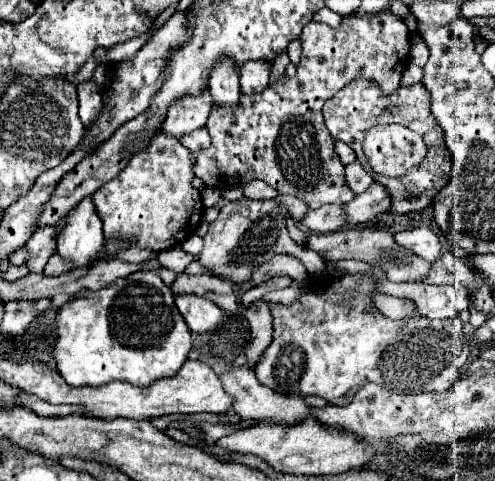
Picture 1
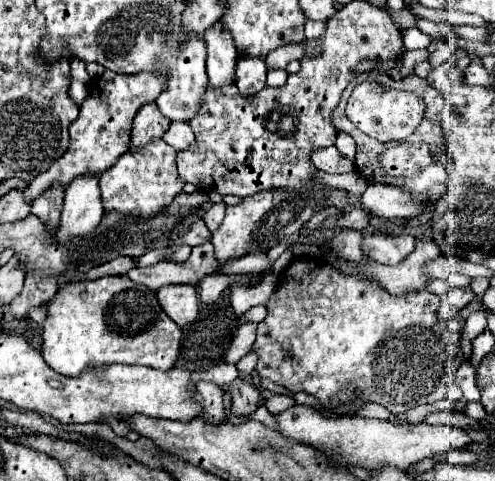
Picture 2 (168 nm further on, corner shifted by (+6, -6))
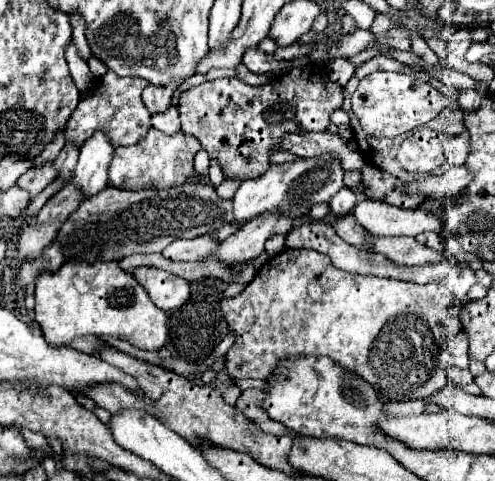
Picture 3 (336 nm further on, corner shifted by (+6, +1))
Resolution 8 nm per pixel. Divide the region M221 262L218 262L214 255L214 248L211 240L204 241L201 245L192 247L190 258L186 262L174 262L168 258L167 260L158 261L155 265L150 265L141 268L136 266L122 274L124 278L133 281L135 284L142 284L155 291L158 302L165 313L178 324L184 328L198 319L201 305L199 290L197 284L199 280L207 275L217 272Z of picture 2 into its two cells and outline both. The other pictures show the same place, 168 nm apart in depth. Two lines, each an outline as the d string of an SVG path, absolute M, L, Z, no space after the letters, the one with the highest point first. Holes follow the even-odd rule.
M207 240L201 245L192 247L190 258L186 262L174 262L168 258L158 261L155 265L143 268L136 266L122 276L135 284L142 284L151 291L157 292L161 287L171 284L197 286L202 277L217 272L221 264L215 258L211 240Z
M171 284L156 292L162 309L181 328L194 323L199 317L201 301L197 289L195 285Z

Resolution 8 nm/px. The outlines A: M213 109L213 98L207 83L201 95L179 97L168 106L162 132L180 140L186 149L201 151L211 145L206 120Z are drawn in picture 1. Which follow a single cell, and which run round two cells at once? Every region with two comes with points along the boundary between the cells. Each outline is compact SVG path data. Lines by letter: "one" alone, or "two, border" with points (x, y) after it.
A: two, border (205, 126), (183, 134), (178, 139)

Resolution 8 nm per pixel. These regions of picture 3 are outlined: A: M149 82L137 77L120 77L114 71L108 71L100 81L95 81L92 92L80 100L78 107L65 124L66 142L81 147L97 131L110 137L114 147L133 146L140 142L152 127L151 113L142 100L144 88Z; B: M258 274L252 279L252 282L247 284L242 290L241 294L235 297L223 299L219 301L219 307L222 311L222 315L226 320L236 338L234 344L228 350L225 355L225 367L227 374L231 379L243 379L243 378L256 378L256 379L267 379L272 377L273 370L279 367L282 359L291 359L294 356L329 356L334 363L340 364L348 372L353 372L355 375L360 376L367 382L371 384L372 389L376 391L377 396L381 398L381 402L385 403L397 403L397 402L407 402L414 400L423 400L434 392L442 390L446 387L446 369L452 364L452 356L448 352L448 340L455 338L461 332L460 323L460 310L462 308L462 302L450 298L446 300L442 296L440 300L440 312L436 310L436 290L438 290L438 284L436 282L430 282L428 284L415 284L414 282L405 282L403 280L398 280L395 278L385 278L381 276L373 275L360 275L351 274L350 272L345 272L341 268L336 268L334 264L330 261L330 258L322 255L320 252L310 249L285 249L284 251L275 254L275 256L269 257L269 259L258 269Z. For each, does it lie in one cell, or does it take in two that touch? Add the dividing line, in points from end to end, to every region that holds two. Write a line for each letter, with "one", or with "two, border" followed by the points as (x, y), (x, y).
A: one
B: one

